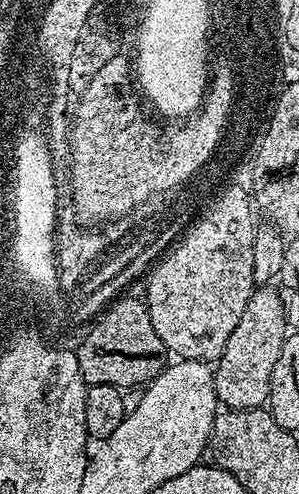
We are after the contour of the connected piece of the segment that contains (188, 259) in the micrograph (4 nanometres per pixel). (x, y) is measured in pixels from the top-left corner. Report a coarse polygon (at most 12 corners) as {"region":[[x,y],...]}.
{"region":[[229,192],[143,299],[174,357],[216,361],[253,289],[248,193]]}

